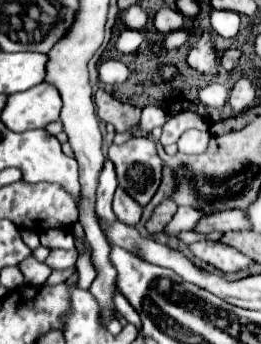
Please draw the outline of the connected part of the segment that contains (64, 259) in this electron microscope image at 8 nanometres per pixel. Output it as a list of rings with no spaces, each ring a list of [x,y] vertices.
[[[51,249],[45,263],[51,269],[69,269],[77,261],[77,249]]]

